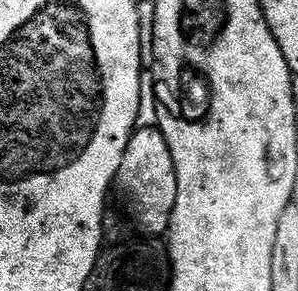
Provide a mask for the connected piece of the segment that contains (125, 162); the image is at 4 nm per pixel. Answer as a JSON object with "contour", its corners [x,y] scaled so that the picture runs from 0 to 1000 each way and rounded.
{"contour":[[[477,433],[443,464],[436,495],[426,498],[423,522],[413,529],[409,570],[389,598],[383,639],[393,656],[403,653],[416,667],[433,708],[430,729],[446,753],[436,756],[473,808],[530,818],[574,787],[581,718],[594,701],[591,570],[581,564],[567,495],[527,436],[483,440]]]}

